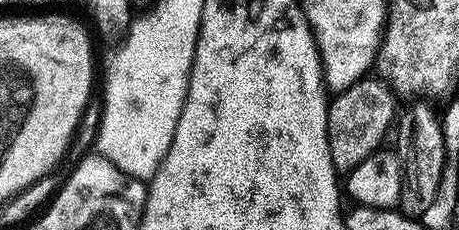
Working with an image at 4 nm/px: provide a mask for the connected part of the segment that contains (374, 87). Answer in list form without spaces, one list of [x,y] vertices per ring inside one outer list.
[[[370,80],[357,81],[329,102],[328,143],[335,170],[355,169],[364,159],[379,152],[383,148],[382,140],[394,121],[394,112],[398,109],[395,90],[385,80]]]

